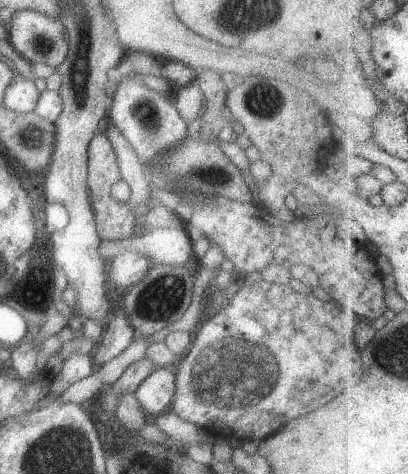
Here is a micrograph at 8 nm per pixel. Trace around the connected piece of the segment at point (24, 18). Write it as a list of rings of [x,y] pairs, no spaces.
[[[33,10],[13,12],[6,24],[6,35],[16,54],[25,59],[31,66],[40,62],[55,68],[55,66],[61,64],[69,50],[63,23],[51,18],[51,16],[47,16],[47,14],[33,12]]]

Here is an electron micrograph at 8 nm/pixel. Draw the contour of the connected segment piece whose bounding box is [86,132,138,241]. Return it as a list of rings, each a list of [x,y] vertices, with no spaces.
[[[95,132],[87,147],[87,180],[89,200],[100,240],[117,241],[134,235],[137,232],[138,220],[132,213],[129,204],[117,202],[111,198],[111,186],[121,181],[118,164],[111,142],[102,132]]]

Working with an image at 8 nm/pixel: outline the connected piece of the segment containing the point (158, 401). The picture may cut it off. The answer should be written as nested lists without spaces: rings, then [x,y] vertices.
[[[157,367],[134,390],[135,398],[143,411],[159,414],[167,411],[175,392],[174,371],[168,367]]]

